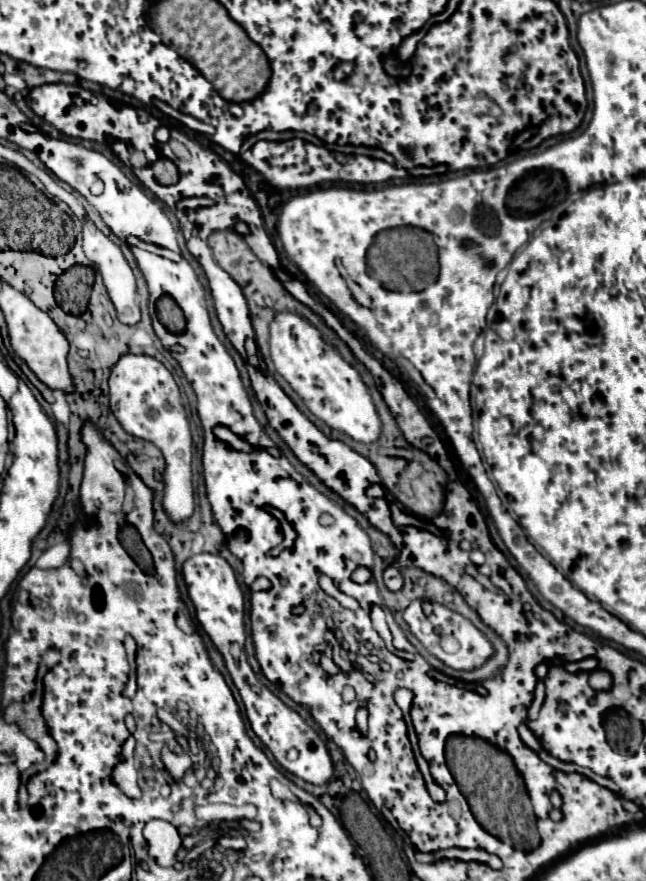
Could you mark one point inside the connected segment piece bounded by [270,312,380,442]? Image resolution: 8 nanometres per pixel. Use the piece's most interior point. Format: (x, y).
(332, 390)

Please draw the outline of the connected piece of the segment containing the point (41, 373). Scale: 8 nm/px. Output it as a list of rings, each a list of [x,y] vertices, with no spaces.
[[[12,290],[12,342],[14,342],[14,350],[18,352],[18,356],[22,360],[26,360],[28,368],[38,376],[40,382],[44,382],[50,390],[62,390],[66,394],[74,392],[76,388],[72,386],[72,374],[68,370],[68,340],[64,338],[64,334],[54,322],[52,318],[42,312],[40,308],[36,308],[34,304],[30,306],[30,300],[18,292]]]

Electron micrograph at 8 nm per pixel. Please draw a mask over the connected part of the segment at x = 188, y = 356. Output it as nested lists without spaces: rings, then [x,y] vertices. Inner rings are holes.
[[[180,260],[180,262],[174,262],[174,266],[166,266],[166,268],[142,268],[142,274],[144,274],[144,278],[148,282],[148,290],[150,290],[150,314],[152,314],[152,324],[154,324],[156,336],[162,340],[164,348],[168,348],[170,354],[178,360],[184,376],[188,378],[188,382],[192,384],[192,388],[198,396],[198,414],[200,414],[200,422],[204,428],[204,446],[224,446],[214,440],[212,426],[226,426],[234,434],[238,434],[246,442],[250,442],[254,446],[254,454],[262,454],[262,452],[266,454],[268,448],[274,446],[274,442],[266,436],[264,428],[254,418],[250,398],[248,398],[246,390],[242,388],[242,380],[234,366],[234,360],[230,358],[224,344],[216,338],[216,334],[212,330],[210,316],[206,310],[206,300],[204,300],[204,288],[200,284],[196,272],[192,270],[192,266],[186,260]],[[160,296],[174,298],[176,304],[182,308],[182,312],[188,320],[186,332],[182,336],[170,334],[158,322],[154,304]]]

